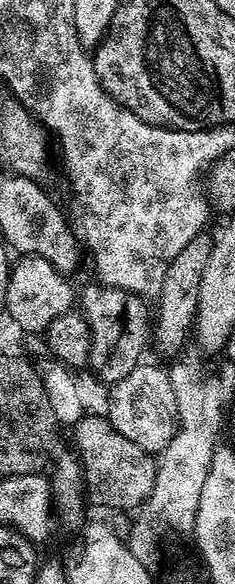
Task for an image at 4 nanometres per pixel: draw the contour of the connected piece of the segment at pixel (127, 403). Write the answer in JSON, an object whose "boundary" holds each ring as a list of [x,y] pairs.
{"boundary":[[[139,364],[111,387],[112,403],[106,406],[106,414],[116,414],[120,422],[118,432],[149,452],[159,452],[176,434],[177,414],[174,385],[167,369],[160,366]]]}

